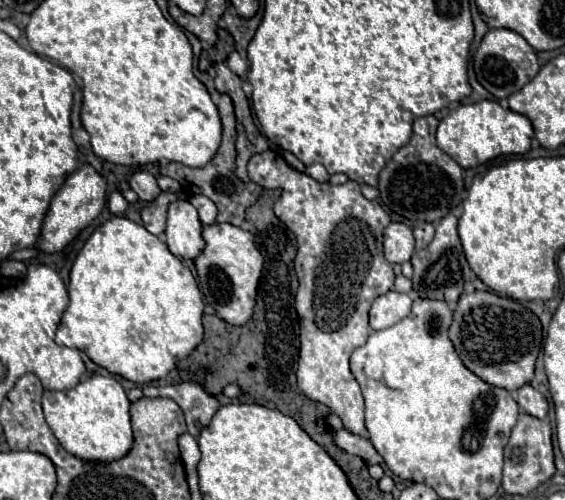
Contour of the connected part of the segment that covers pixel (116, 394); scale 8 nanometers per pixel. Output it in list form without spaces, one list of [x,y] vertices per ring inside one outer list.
[[[96,374],[71,390],[43,392],[45,420],[59,444],[73,456],[93,462],[113,462],[123,458],[133,446],[133,430],[129,420],[129,398],[113,376]]]

